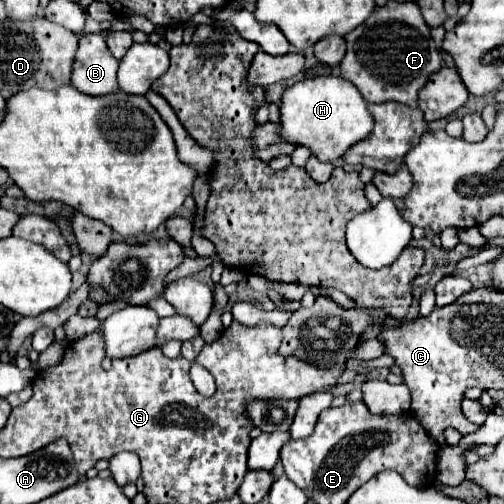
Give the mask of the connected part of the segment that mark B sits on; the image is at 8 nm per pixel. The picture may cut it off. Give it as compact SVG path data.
M87 34L79 40L71 84L87 96L107 96L119 90L119 60L111 56L101 34Z

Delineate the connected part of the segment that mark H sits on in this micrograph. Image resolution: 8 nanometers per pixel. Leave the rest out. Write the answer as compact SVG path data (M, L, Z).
M317 76L305 78L287 88L281 100L281 128L283 138L293 144L305 144L311 152L323 160L339 160L353 144L365 140L375 126L373 116L367 110L367 102L359 96L357 88L341 76Z

